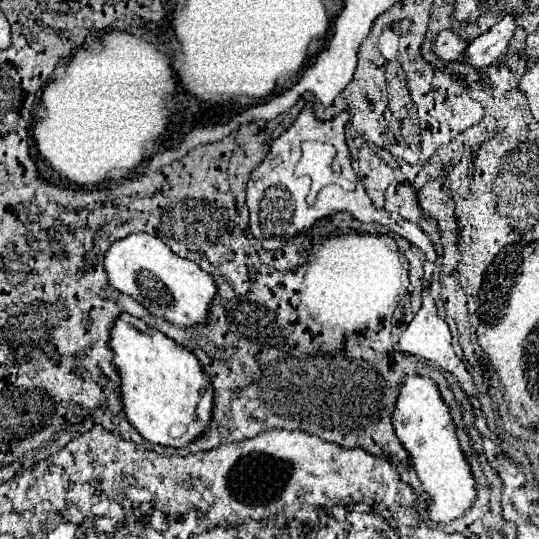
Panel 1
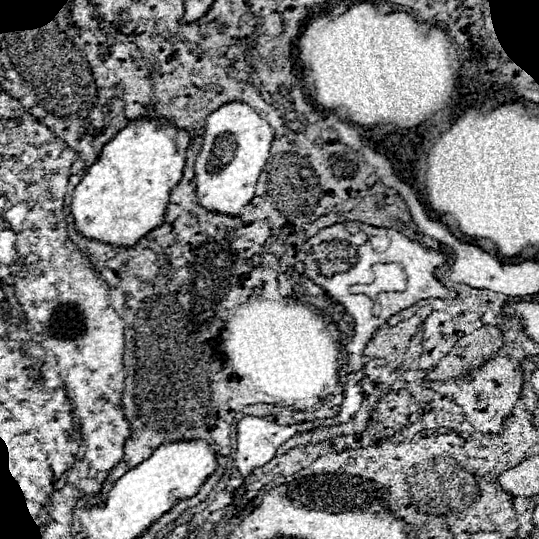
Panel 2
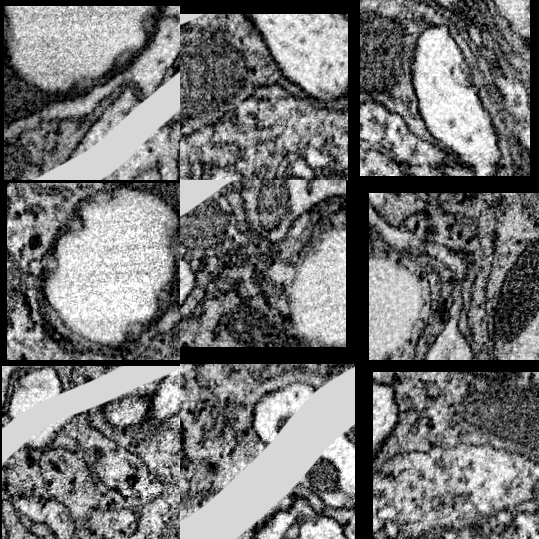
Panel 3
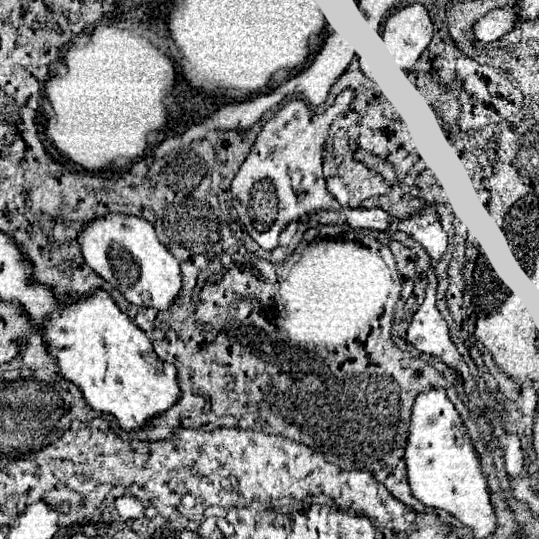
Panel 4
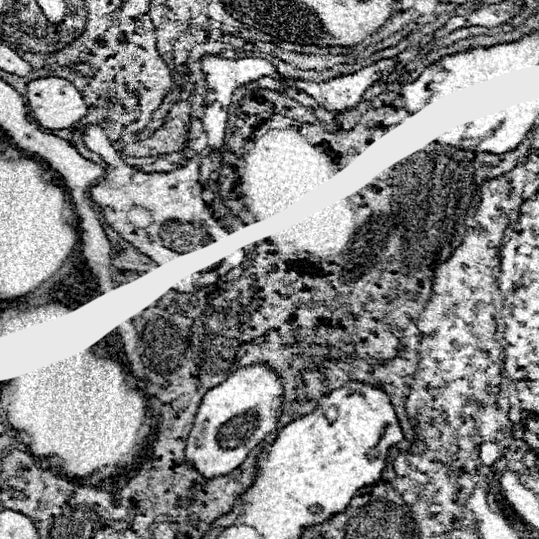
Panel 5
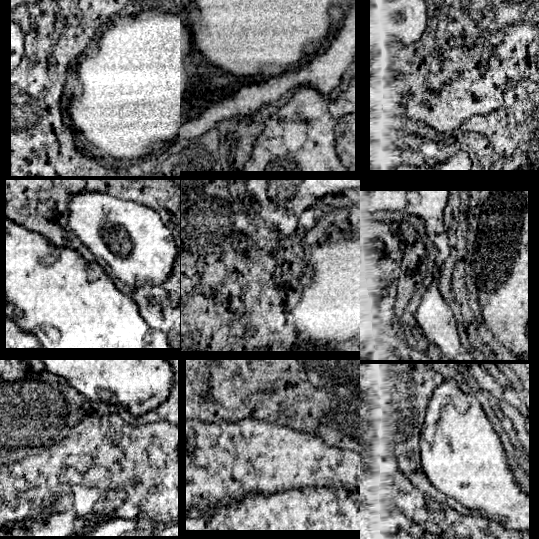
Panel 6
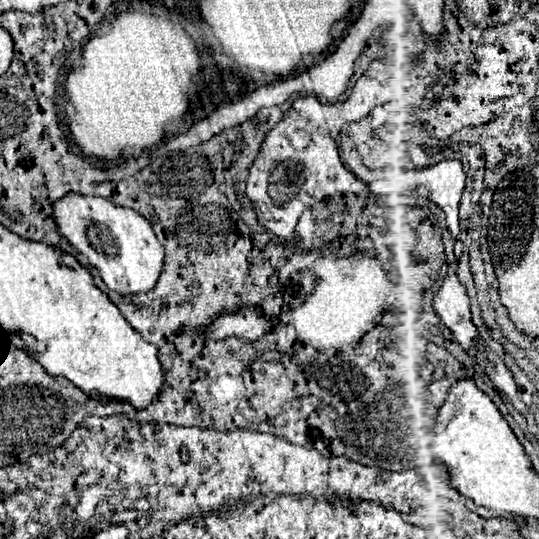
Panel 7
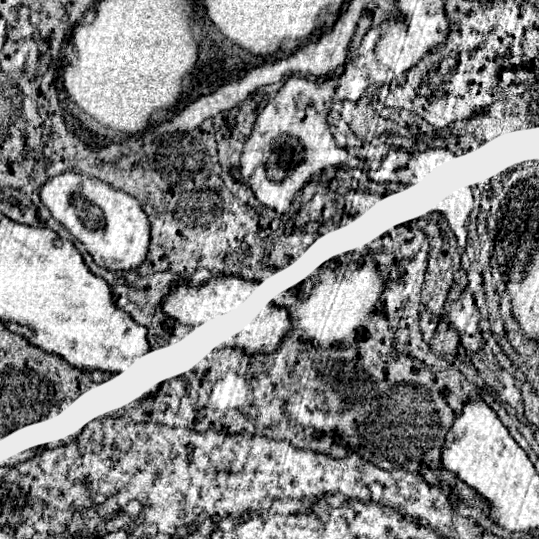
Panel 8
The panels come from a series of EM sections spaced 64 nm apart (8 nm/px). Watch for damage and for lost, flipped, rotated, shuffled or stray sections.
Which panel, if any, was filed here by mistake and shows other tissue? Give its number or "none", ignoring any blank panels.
none

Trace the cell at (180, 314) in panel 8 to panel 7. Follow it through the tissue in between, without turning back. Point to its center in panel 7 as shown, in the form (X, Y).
(248, 324)

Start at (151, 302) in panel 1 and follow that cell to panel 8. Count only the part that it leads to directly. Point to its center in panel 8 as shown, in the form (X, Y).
(113, 227)

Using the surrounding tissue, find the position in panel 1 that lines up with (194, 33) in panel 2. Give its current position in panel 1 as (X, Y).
(21, 270)

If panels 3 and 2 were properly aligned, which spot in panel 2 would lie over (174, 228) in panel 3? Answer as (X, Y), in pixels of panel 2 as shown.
(440, 120)

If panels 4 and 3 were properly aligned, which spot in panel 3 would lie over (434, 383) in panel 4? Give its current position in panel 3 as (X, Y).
(441, 23)

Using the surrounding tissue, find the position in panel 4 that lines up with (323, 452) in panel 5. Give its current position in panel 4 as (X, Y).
(101, 345)

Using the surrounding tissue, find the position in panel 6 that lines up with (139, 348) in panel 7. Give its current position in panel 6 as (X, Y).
(145, 337)

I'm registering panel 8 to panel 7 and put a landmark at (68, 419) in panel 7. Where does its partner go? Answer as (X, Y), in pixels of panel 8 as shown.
(63, 400)

